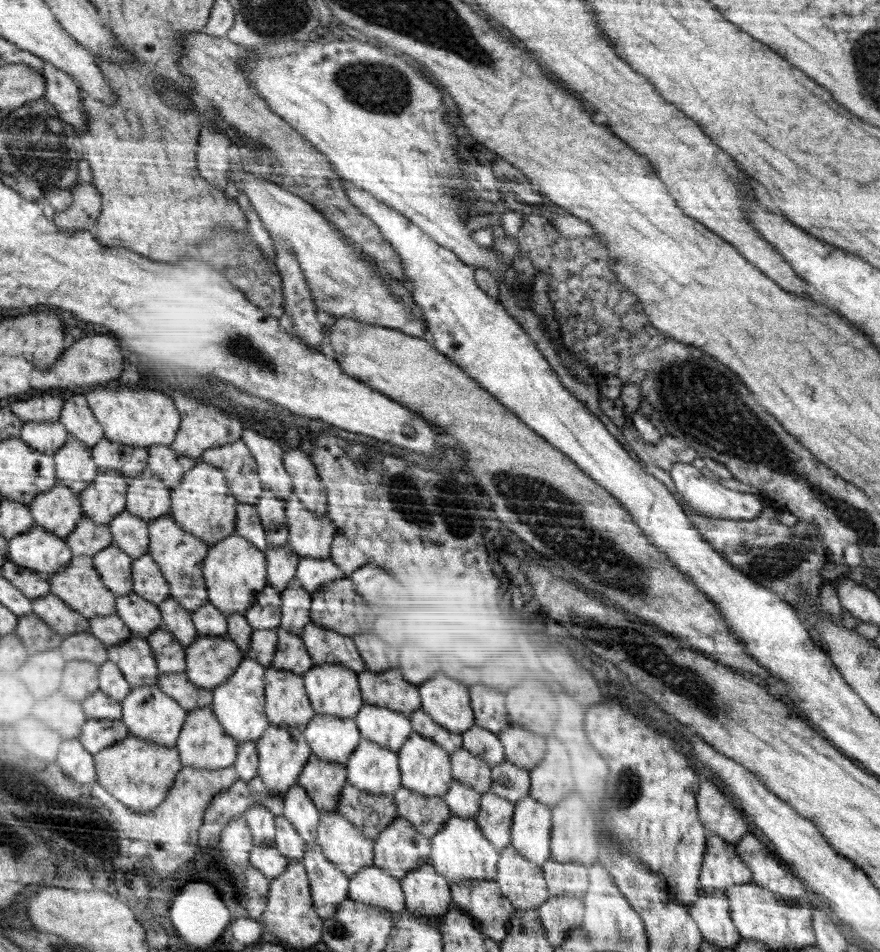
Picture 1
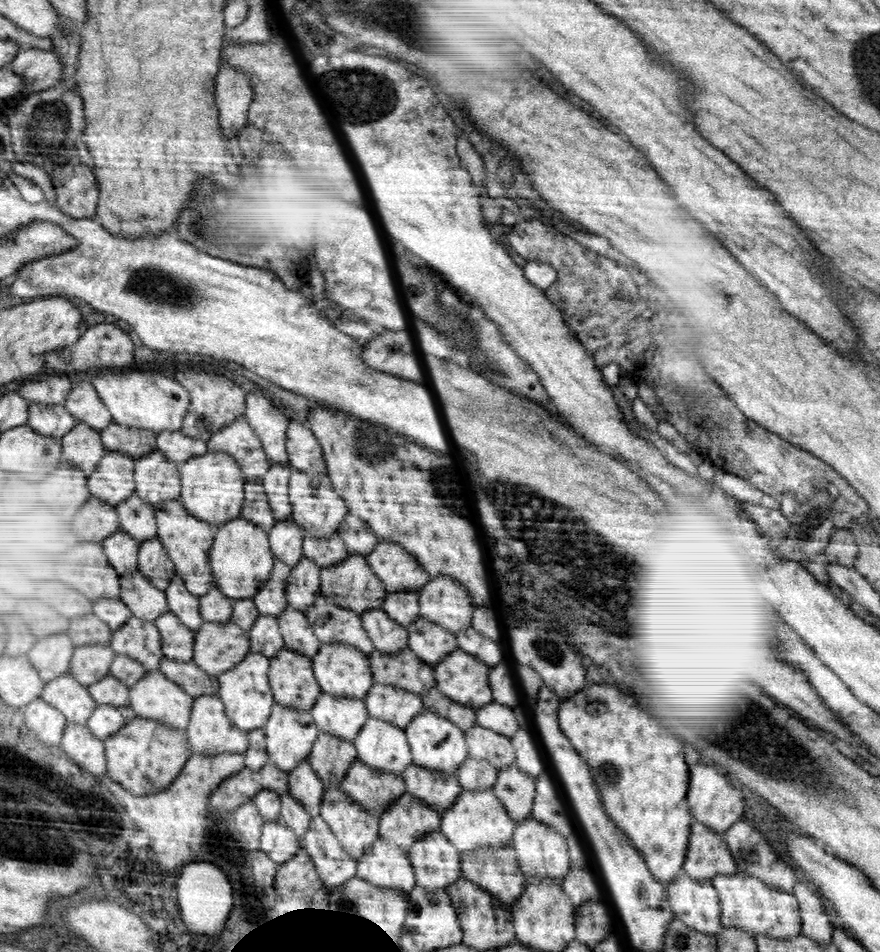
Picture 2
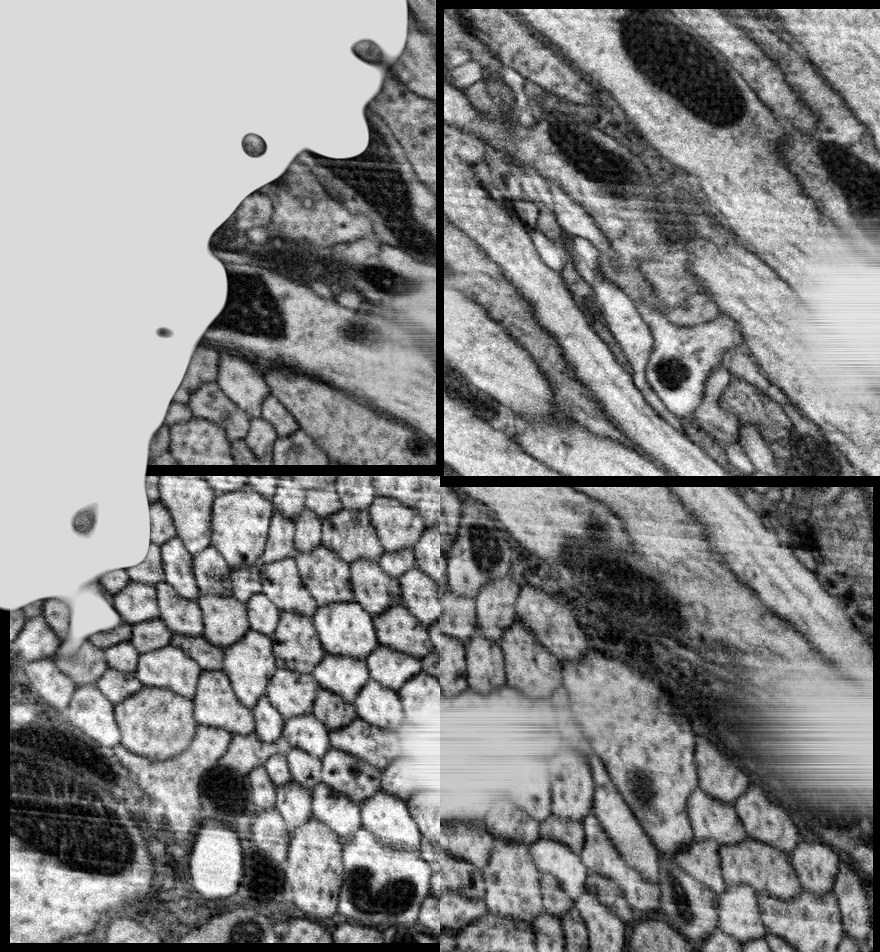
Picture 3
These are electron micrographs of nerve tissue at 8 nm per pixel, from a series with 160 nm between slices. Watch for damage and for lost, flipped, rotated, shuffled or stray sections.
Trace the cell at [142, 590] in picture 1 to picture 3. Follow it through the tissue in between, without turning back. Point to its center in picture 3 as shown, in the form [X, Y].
[155, 524]

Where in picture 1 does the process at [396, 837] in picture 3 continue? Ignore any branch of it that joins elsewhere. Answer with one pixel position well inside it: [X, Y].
[373, 886]

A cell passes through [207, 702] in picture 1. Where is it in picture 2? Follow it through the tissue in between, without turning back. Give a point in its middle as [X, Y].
[187, 675]

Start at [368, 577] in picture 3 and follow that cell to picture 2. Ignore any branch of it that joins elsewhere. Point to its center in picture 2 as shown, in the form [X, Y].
[389, 638]

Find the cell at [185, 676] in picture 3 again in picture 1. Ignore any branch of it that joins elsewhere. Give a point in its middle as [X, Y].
[148, 713]

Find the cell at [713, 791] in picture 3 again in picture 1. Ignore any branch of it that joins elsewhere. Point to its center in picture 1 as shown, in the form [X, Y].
[725, 822]

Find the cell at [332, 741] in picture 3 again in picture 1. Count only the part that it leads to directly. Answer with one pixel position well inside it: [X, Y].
[373, 813]

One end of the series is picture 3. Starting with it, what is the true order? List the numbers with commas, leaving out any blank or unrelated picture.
3, 2, 1

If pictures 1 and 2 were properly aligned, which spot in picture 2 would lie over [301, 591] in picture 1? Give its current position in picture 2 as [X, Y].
[310, 588]

